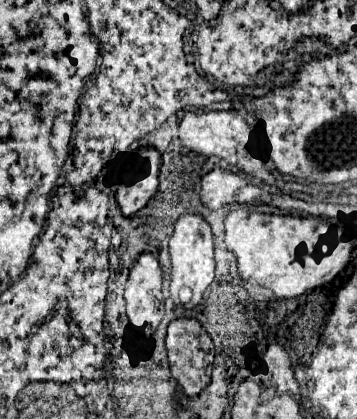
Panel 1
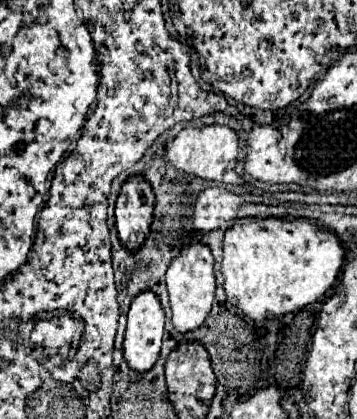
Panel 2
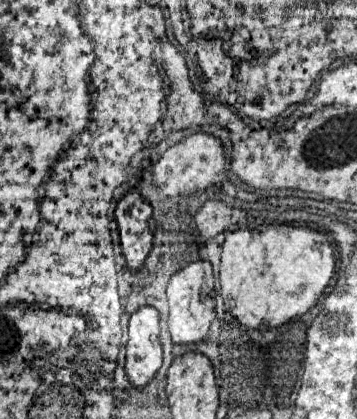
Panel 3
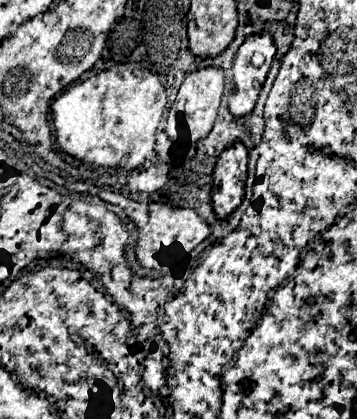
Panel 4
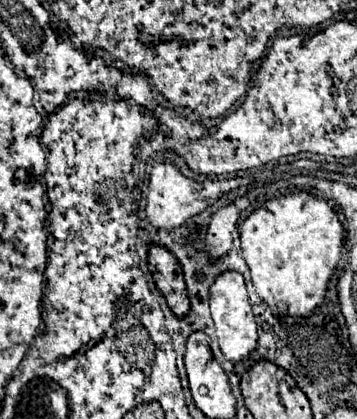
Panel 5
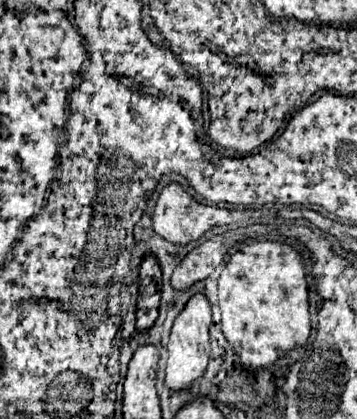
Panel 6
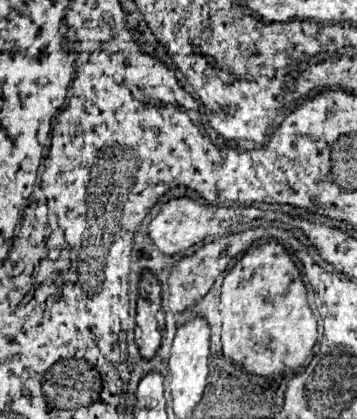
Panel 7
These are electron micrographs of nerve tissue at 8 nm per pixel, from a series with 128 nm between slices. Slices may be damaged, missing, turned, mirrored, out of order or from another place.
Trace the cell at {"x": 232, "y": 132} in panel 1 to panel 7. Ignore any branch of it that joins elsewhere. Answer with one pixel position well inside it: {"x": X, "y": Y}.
{"x": 182, "y": 222}

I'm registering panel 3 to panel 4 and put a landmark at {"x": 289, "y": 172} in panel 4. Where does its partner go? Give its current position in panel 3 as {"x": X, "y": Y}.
{"x": 86, "y": 274}

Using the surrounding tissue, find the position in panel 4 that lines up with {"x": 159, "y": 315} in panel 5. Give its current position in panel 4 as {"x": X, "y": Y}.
{"x": 261, "y": 138}

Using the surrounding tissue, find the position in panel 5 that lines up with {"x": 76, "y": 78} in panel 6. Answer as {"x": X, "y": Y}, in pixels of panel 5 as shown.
{"x": 34, "y": 128}

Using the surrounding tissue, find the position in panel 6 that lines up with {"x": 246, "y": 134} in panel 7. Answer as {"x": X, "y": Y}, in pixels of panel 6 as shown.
{"x": 245, "y": 141}

